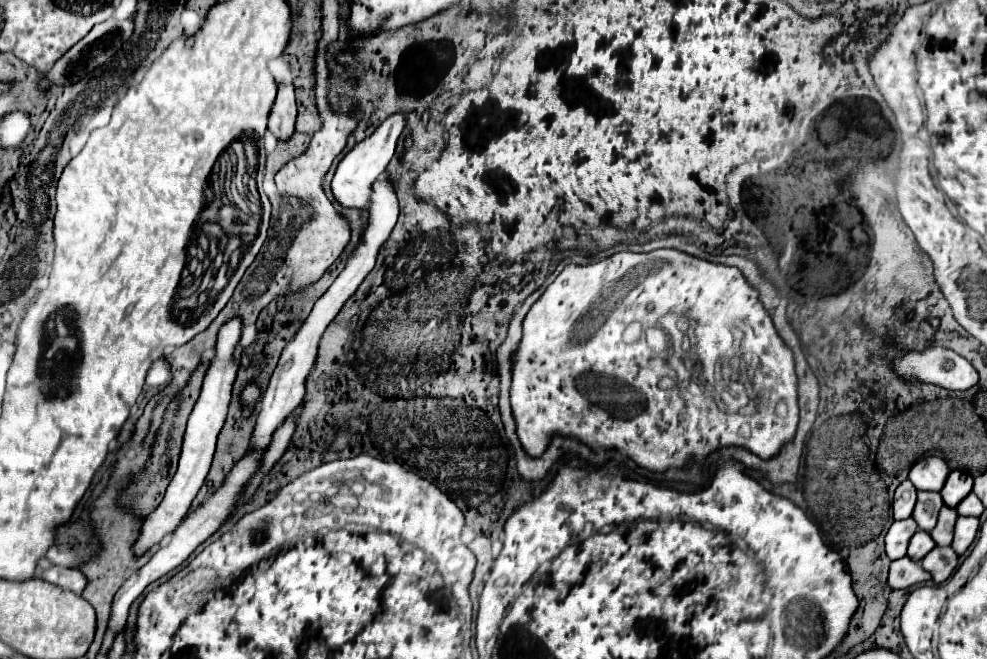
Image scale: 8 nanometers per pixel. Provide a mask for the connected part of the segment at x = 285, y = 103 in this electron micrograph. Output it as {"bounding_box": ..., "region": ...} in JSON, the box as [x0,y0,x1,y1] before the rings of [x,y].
{"bounding_box":[268,84,296,142],"region":[[[278,84],[278,96],[274,102],[274,110],[270,112],[268,130],[280,140],[288,142],[294,134],[296,126],[296,100],[294,100],[294,86]]]}

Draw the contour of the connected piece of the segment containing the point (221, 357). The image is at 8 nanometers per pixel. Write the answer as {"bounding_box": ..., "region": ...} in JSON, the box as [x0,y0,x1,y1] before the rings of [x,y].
{"bounding_box":[134,318,242,554],"region":[[[236,318],[228,320],[218,332],[216,358],[214,358],[214,362],[208,368],[208,374],[206,374],[204,384],[202,384],[202,394],[200,394],[194,410],[192,410],[192,414],[188,418],[178,472],[174,474],[174,478],[172,478],[172,482],[170,482],[170,486],[166,490],[166,496],[160,502],[160,506],[152,514],[148,514],[148,518],[144,520],[142,534],[140,534],[138,542],[134,544],[136,554],[144,554],[150,546],[160,544],[164,540],[164,536],[170,534],[182,522],[182,518],[186,516],[192,500],[196,498],[198,490],[204,484],[204,478],[206,478],[206,474],[210,470],[210,462],[212,462],[212,456],[214,456],[218,432],[220,432],[220,428],[224,426],[224,420],[226,420],[226,410],[228,410],[228,404],[230,404],[232,382],[236,378],[236,372],[238,372],[238,366],[232,362],[232,354],[234,354],[234,348],[238,344],[238,340],[240,340],[240,332],[242,332],[242,322],[236,320]]]}

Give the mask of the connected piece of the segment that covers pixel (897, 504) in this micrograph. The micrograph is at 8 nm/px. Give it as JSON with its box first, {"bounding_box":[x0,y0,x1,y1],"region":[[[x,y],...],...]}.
{"bounding_box":[892,480,916,520],"region":[[[904,480],[894,492],[894,502],[892,502],[894,518],[902,520],[902,518],[912,516],[914,504],[916,504],[916,488],[914,488],[914,484],[910,480]]]}

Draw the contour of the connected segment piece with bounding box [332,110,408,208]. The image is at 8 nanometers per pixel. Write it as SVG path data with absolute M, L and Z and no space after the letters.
M398 110L394 112L392 116L388 116L376 130L374 134L370 134L368 138L364 138L360 144L356 144L338 164L338 170L334 174L334 180L332 180L332 192L334 192L334 198L346 206L346 208L364 208L366 202L368 202L368 196L370 196L370 186L372 182L386 170L390 158L394 156L394 150L396 150L396 142L398 142L398 136L402 134L402 130L406 128L406 112L404 110Z

